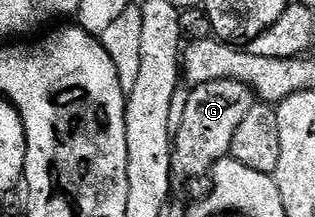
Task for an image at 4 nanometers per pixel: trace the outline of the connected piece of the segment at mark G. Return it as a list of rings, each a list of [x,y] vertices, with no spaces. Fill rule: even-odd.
[[[218,80],[196,84],[191,88],[189,102],[185,106],[185,114],[181,122],[174,125],[173,143],[171,146],[171,178],[172,181],[195,180],[198,176],[206,177],[214,168],[216,160],[225,160],[230,157],[233,146],[233,134],[237,134],[237,126],[245,119],[245,114],[257,103],[257,97],[249,86],[236,80]]]

